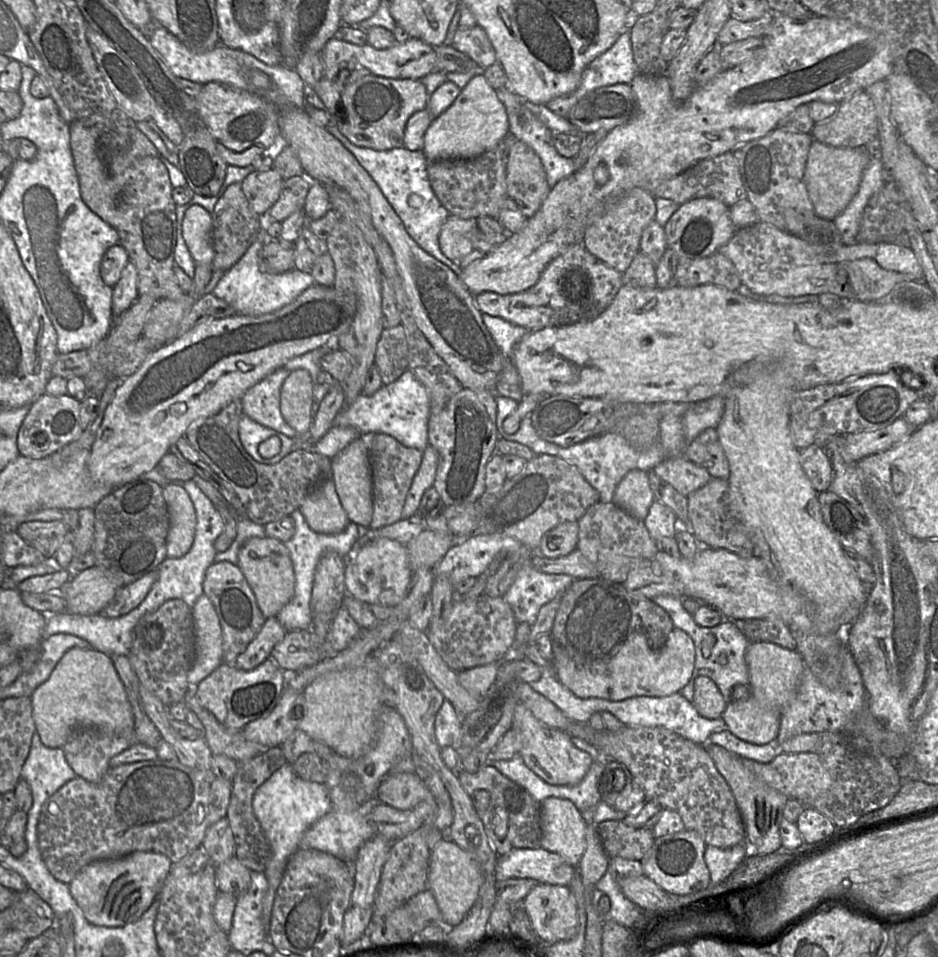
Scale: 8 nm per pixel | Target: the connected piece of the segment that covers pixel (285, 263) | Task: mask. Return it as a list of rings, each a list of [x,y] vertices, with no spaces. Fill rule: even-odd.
[[[266,240],[261,253],[261,270],[280,274],[294,269],[294,244],[279,240]]]

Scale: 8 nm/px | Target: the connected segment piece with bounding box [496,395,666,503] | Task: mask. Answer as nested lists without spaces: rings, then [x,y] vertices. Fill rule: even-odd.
[[[498,395],[496,397],[496,425],[500,436],[528,446],[535,456],[549,454],[560,457],[578,468],[586,481],[599,493],[599,502],[612,502],[614,491],[621,479],[633,469],[640,469],[646,472],[651,471],[662,460],[666,459],[666,453],[659,441],[646,450],[639,450],[632,447],[620,434],[607,432],[590,437],[582,442],[569,447],[561,447],[554,443],[540,438],[532,425],[531,413],[527,414],[520,422],[518,430],[513,434],[505,434],[503,431],[504,420],[511,415],[519,405],[516,400]]]

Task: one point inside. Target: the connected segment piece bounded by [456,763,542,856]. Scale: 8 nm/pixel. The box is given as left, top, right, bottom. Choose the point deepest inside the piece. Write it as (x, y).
(524, 831)

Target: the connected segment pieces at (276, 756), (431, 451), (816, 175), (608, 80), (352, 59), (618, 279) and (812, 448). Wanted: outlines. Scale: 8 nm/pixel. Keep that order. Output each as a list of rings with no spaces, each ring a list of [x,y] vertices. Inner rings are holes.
[[[281,747],[268,748],[249,760],[238,763],[238,770],[232,781],[232,793],[226,813],[235,840],[234,856],[251,871],[264,871],[271,858],[271,845],[257,820],[252,801],[257,789],[279,768],[288,763]]]
[[[428,445],[423,451],[421,465],[407,493],[402,511],[402,519],[409,518],[417,512],[424,492],[434,484],[438,464],[438,451]]]
[[[813,141],[807,157],[804,182],[818,216],[834,221],[847,207],[859,188],[862,173],[870,157],[864,148],[837,148]]]
[[[625,31],[611,48],[595,58],[583,71],[577,89],[565,96],[551,100],[577,97],[579,101],[588,91],[612,86],[615,84],[629,84],[639,73],[634,62],[631,36]]]
[[[331,38],[321,51],[321,59],[323,62],[324,77],[332,81],[335,81],[339,73],[342,73],[342,76],[345,71],[348,71],[345,70],[346,68],[354,67],[355,65],[360,65],[368,69],[375,76],[392,79],[420,79],[429,73],[437,71],[437,56],[434,47],[414,38],[410,38],[402,43],[396,42],[392,47],[387,49],[376,49],[367,43],[356,45],[338,38]]]
[[[575,243],[555,257],[546,266],[537,283],[529,289],[506,295],[483,292],[474,296],[474,300],[482,313],[500,317],[512,324],[524,327],[528,331],[537,331],[546,327],[568,326],[595,319],[612,303],[623,285],[623,273],[597,259],[582,243]]]
[[[812,444],[799,449],[800,464],[817,492],[829,488],[834,477],[830,457],[822,445]]]

